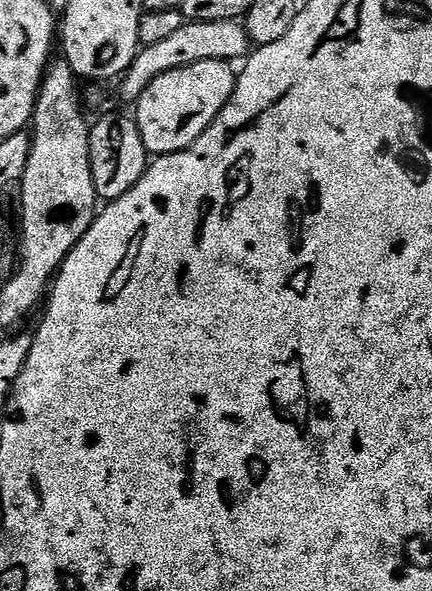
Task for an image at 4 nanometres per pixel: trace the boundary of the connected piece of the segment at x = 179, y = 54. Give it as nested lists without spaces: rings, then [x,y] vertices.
[[[210,21],[207,23],[183,24],[174,35],[170,35],[155,45],[141,47],[135,61],[120,76],[121,95],[129,102],[136,104],[137,98],[145,92],[147,85],[155,81],[155,77],[163,77],[163,73],[171,73],[171,69],[183,69],[187,65],[199,65],[199,61],[223,61],[233,63],[241,61],[250,54],[249,35],[245,32],[245,24],[241,21]]]

